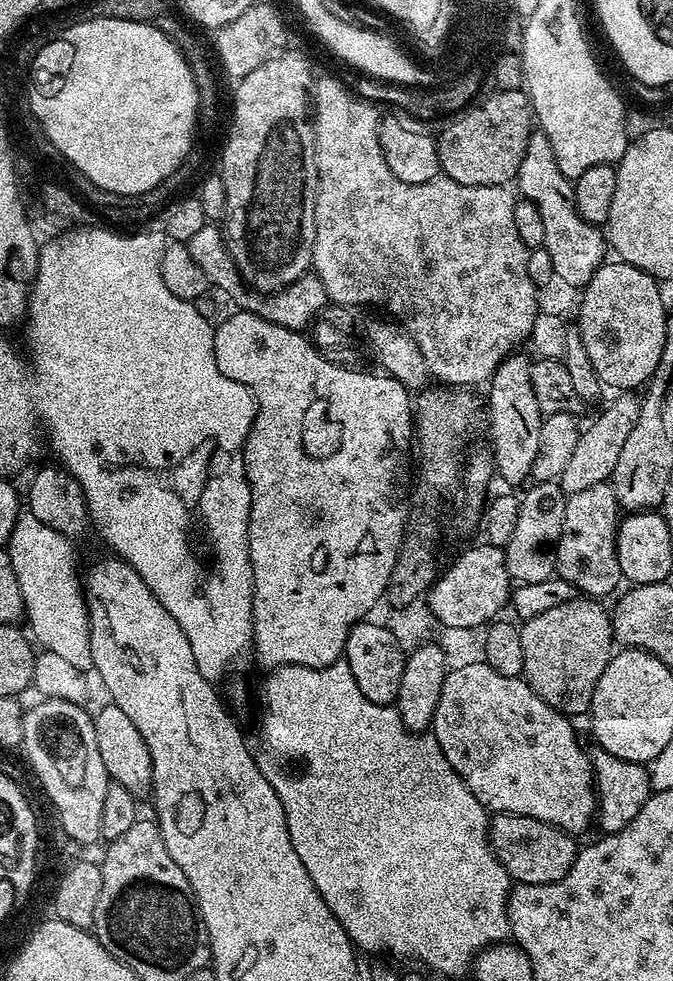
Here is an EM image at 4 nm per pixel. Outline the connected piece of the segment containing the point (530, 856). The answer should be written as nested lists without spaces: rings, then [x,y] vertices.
[[[495,813],[489,821],[488,840],[508,876],[515,883],[526,885],[560,881],[569,872],[578,851],[578,844],[571,833],[526,815]]]

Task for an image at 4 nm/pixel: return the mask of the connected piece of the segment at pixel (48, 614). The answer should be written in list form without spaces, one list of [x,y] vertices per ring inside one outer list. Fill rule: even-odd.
[[[24,510],[16,520],[6,547],[14,566],[18,590],[22,590],[31,639],[41,649],[58,654],[77,670],[87,673],[92,668],[88,606],[84,602],[82,572],[76,569],[76,552],[72,544],[69,537],[46,526],[46,522],[38,522],[32,512]]]

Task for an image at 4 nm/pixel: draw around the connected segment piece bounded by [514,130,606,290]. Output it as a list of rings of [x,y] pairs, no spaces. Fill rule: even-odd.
[[[533,130],[530,134],[530,142],[526,142],[526,154],[522,154],[522,166],[518,166],[514,184],[518,192],[520,187],[519,195],[534,202],[534,206],[538,206],[538,214],[542,214],[542,227],[546,230],[542,247],[554,261],[556,280],[573,284],[576,290],[583,289],[600,265],[605,263],[606,236],[597,225],[586,222],[578,214],[572,193],[573,181],[558,170],[554,150],[550,150],[550,142],[544,132]]]

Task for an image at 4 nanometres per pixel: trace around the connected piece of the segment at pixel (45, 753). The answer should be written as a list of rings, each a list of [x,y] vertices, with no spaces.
[[[47,698],[37,701],[24,714],[22,752],[28,755],[45,794],[52,799],[51,807],[67,839],[77,840],[80,844],[97,843],[100,840],[102,801],[106,799],[106,786],[110,781],[106,766],[102,766],[102,754],[98,754],[92,716],[86,707],[74,702]]]

